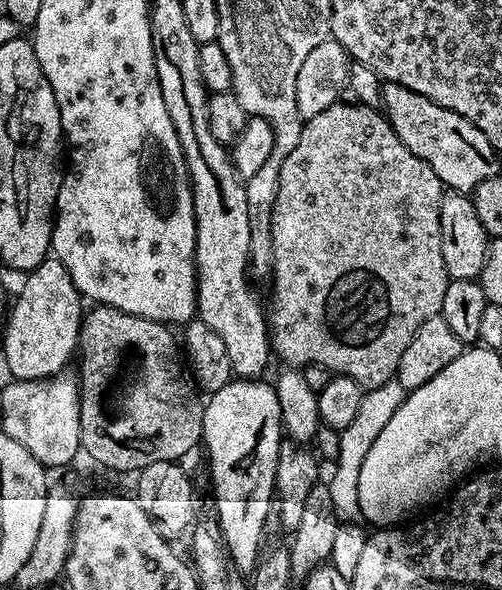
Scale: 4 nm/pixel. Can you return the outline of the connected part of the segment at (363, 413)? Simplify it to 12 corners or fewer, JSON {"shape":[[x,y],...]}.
{"shape":[[395,377],[368,388],[327,479],[339,520],[361,519],[359,469],[403,405]]}

